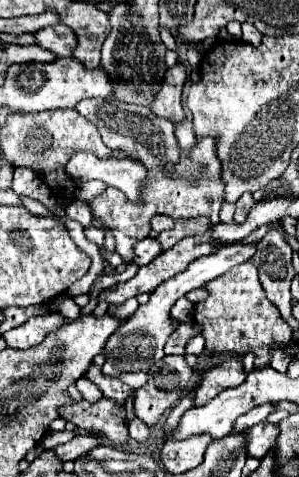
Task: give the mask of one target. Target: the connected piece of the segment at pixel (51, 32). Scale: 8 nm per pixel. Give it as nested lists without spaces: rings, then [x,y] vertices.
[[[63,23],[39,29],[39,33],[35,33],[35,43],[41,45],[41,49],[55,53],[57,57],[69,57],[75,49],[75,41],[77,41],[75,33],[67,29],[67,25]]]

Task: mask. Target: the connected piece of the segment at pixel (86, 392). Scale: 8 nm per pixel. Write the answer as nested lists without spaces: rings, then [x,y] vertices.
[[[81,377],[77,381],[77,389],[81,391],[81,395],[83,395],[85,401],[99,401],[99,397],[103,397],[101,389],[95,383],[91,383],[89,379],[85,379],[85,377]]]

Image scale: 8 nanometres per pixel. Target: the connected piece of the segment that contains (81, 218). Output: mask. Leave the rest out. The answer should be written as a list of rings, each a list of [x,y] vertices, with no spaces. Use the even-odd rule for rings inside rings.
[[[73,201],[65,207],[65,211],[67,211],[69,219],[79,221],[83,227],[87,227],[91,223],[91,211],[89,211],[89,205],[85,201]]]

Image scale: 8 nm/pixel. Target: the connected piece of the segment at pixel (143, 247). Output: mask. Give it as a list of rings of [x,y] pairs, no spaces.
[[[147,237],[147,239],[143,239],[143,241],[139,241],[137,245],[135,245],[135,263],[137,265],[147,265],[149,261],[153,261],[159,253],[163,253],[163,247],[159,245],[159,241],[157,239],[153,239],[153,237]]]

